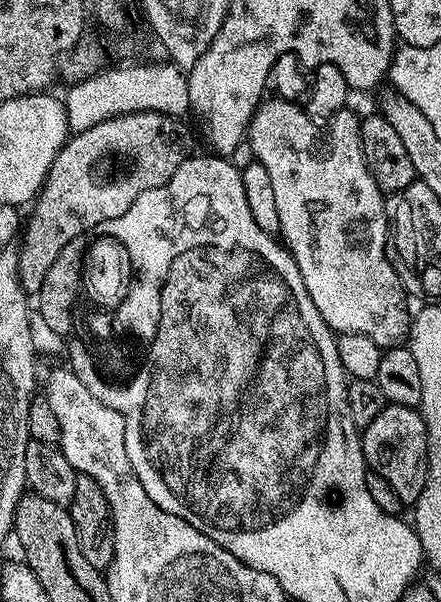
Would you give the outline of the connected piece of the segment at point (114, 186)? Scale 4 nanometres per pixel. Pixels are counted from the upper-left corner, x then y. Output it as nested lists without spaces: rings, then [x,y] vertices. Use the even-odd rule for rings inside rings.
[[[123,113],[120,117],[110,117],[97,123],[97,127],[89,127],[85,131],[68,136],[49,167],[42,190],[30,206],[31,218],[28,221],[26,218],[25,228],[21,233],[23,245],[18,246],[19,278],[21,287],[28,295],[39,294],[41,283],[45,283],[45,274],[49,272],[49,267],[53,267],[57,255],[61,255],[65,243],[90,234],[89,231],[94,225],[106,226],[110,222],[118,221],[145,191],[162,189],[173,180],[178,174],[175,172],[182,167],[183,160],[187,157],[187,129],[183,123],[182,120],[169,117],[166,113]],[[115,156],[128,157],[131,166],[115,178],[102,177],[98,169],[99,161]]]

